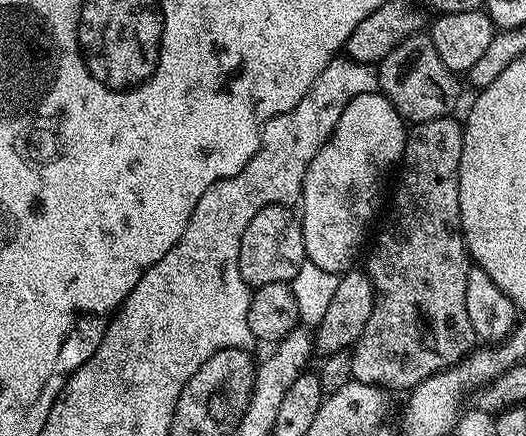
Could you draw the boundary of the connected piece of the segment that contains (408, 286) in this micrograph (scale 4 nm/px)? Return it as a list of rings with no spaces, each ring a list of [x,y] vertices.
[[[444,117],[425,121],[410,128],[407,144],[403,150],[401,160],[403,172],[399,175],[399,184],[395,187],[395,204],[387,215],[387,224],[383,232],[375,239],[375,248],[367,259],[365,270],[371,278],[371,284],[375,290],[375,304],[373,313],[369,313],[369,321],[365,329],[359,335],[358,341],[353,345],[350,352],[354,382],[371,383],[375,387],[392,389],[391,387],[404,387],[410,389],[417,386],[421,381],[433,377],[438,371],[446,371],[448,367],[454,367],[471,354],[477,340],[473,333],[473,325],[469,325],[469,313],[465,310],[465,281],[469,281],[473,263],[467,254],[467,244],[463,241],[463,229],[459,225],[459,166],[461,165],[461,149],[463,148],[464,124],[455,120],[455,117]]]

